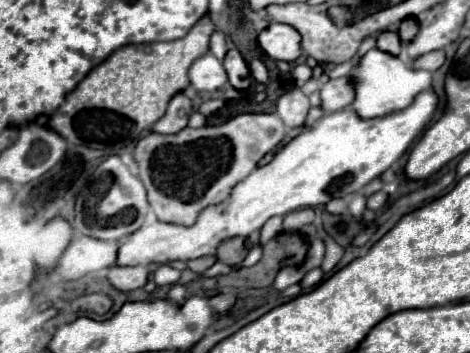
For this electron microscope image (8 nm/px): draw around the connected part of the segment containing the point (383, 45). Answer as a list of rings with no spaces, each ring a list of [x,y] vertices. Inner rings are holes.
[[[381,32],[377,38],[377,50],[389,52],[391,56],[399,56],[401,46],[401,38],[395,32]]]

